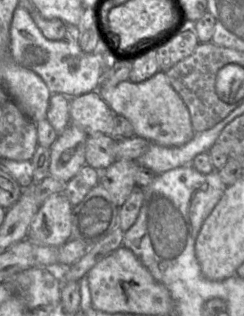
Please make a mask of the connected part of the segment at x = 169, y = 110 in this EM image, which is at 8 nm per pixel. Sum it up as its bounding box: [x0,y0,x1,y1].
[97,71,194,147]

